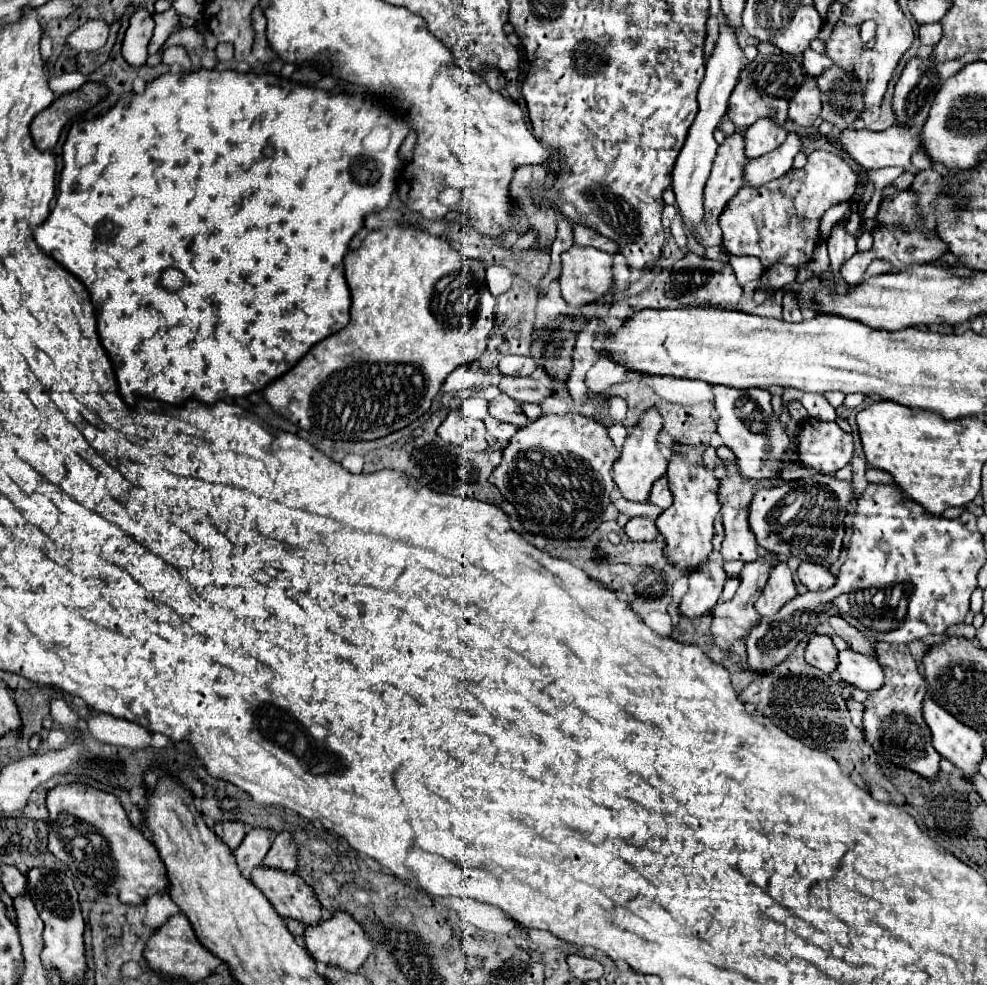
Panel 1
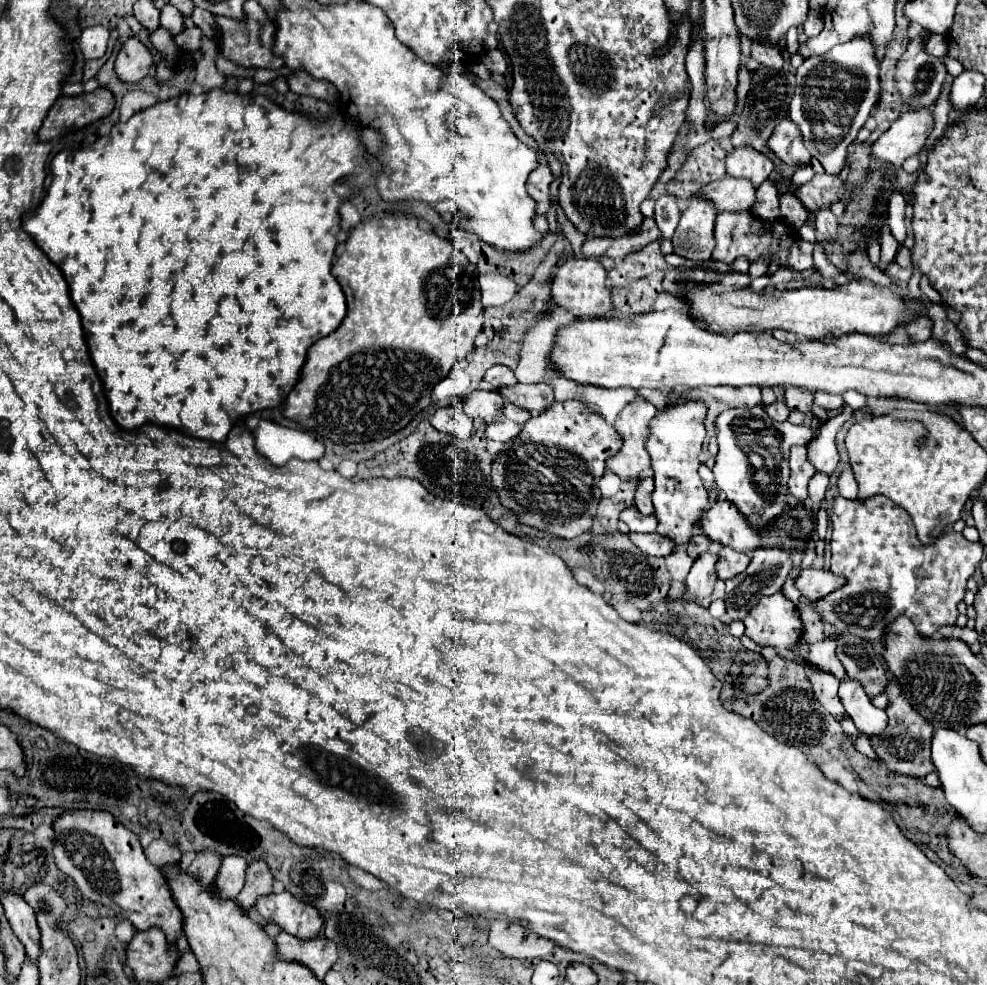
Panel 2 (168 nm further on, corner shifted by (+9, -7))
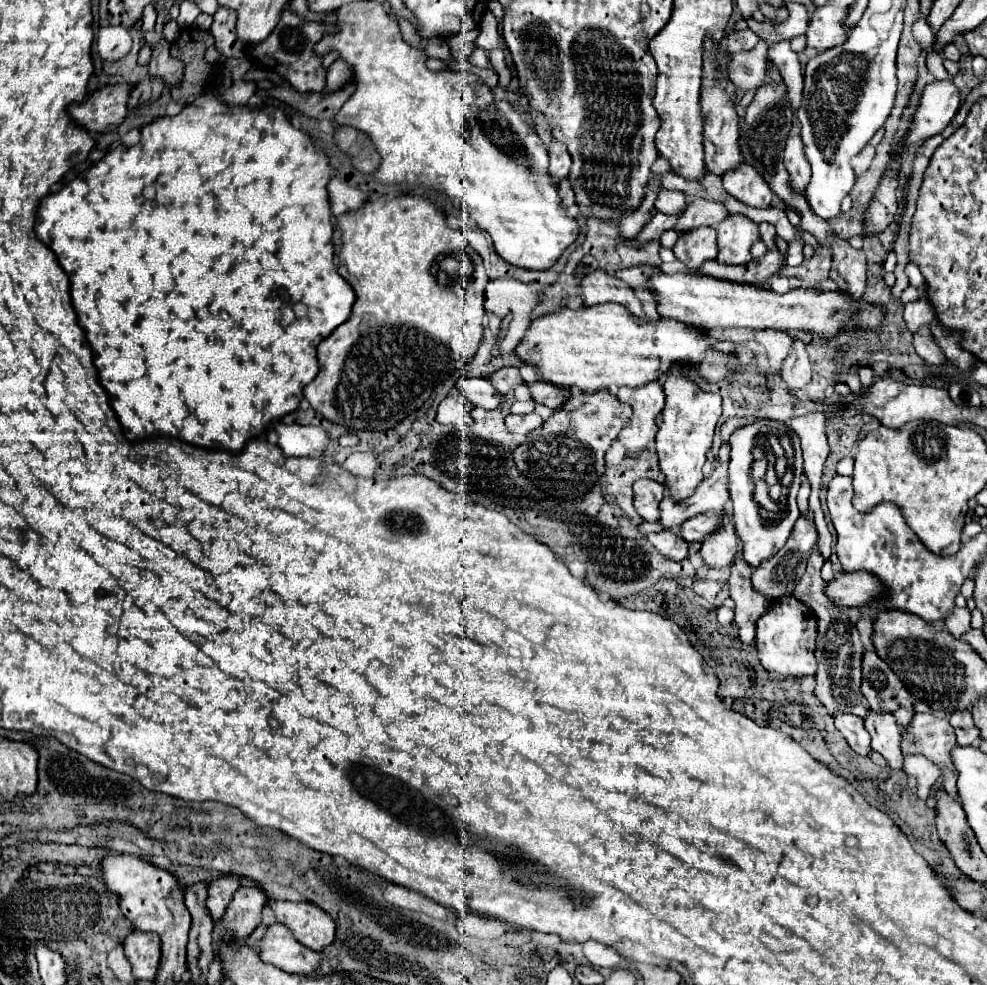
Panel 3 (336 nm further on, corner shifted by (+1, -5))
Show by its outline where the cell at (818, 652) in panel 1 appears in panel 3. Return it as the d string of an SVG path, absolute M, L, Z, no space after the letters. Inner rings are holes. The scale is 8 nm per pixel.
M836 714L836 728L844 734L854 752L868 756L870 752L870 734L864 728L864 720L856 714Z

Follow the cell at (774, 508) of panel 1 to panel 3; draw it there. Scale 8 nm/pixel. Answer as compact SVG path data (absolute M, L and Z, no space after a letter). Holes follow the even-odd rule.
M698 514L696 518L684 522L680 528L684 540L702 542L704 538L708 538L708 534L712 534L712 530L716 530L716 526L720 526L720 514Z

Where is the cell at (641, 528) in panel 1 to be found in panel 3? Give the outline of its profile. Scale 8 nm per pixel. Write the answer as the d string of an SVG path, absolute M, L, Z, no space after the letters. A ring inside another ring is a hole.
M656 532L656 534L648 534L646 540L666 558L670 560L684 560L688 556L688 542L684 542L684 538L680 538L674 532Z

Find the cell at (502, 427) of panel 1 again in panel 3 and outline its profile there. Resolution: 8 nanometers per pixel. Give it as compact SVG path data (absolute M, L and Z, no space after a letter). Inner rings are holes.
M532 412L532 414L526 414L526 416L514 416L514 414L510 414L510 416L506 416L506 420L504 420L508 432L514 434L514 436L526 436L528 432L540 428L542 422L544 422L544 420L542 420L540 416L536 416L534 412Z

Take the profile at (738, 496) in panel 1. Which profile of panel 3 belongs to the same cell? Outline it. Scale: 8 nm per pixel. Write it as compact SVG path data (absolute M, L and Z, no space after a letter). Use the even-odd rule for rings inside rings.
M744 558L732 562L728 588L730 588L730 598L736 602L734 608L736 626L738 626L738 636L744 644L754 644L754 630L756 630L754 624L770 606L768 598L752 590L750 574L752 568L748 568L748 562L744 562Z

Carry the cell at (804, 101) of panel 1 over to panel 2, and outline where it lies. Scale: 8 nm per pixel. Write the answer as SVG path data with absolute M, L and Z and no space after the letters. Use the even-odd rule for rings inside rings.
M788 118L774 128L774 134L770 136L768 146L784 164L792 168L810 164L810 152L804 148L800 130Z

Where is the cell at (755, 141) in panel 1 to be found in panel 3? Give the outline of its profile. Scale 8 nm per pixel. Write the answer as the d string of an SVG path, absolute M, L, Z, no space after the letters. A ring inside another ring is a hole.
M742 162L736 170L724 174L722 182L724 190L744 204L756 208L770 206L772 190L768 190L768 182L764 182L764 178L760 178L760 174L756 174L756 170L752 170L752 166L748 166L746 162Z

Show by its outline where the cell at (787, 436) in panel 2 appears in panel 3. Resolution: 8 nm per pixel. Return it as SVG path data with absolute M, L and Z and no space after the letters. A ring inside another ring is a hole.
M756 420L752 424L746 424L742 428L738 428L732 436L730 436L730 462L728 462L728 492L730 492L730 500L732 500L732 520L734 520L734 526L736 526L736 532L738 536L742 538L744 542L744 554L742 558L750 564L750 566L758 566L762 560L774 556L782 546L784 542L788 540L788 534L790 530L778 530L778 526L772 526L768 522L764 522L764 518L760 516L760 506L758 502L754 500L754 482L750 478L750 472L752 472L752 450L756 446L756 440L758 436L764 436L768 432L778 432L778 434L788 434L792 438L792 444L794 444L794 506L788 506L788 512L786 512L786 520L788 522L796 522L796 518L800 518L800 512L798 512L798 506L796 506L796 494L798 494L798 488L800 488L800 482L802 482L802 474L804 474L804 468L802 468L802 450L800 450L800 438L798 434L788 428L786 424L782 422L776 422L776 420Z

